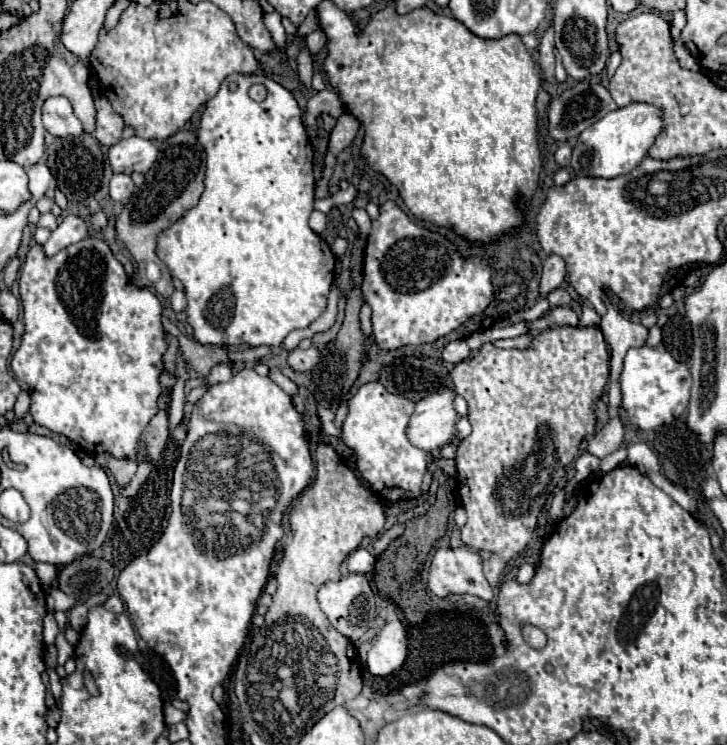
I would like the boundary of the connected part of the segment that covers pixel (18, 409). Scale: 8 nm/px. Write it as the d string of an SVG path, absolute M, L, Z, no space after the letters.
M22 392L16 400L16 406L14 406L14 412L16 412L16 418L22 418L26 412L30 410L30 394L28 392Z

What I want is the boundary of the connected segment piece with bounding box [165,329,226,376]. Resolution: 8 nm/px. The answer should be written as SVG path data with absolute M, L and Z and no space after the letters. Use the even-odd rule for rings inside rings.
M168 329L165 331L177 337L186 362L188 362L200 376L206 376L208 370L210 370L214 364L226 362L226 348L222 348L222 346L210 346L210 344L198 344L198 342L194 342L194 340L188 340L186 336L182 336L179 329Z

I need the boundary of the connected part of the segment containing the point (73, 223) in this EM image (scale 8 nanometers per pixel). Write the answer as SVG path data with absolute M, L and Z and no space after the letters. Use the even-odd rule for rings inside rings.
M66 216L60 226L52 232L50 240L42 246L42 252L50 258L58 254L58 250L64 250L66 246L80 242L88 236L88 224L80 216Z

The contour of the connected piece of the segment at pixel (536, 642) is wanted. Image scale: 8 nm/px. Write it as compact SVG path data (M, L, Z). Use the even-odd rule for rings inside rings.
M522 626L522 636L524 636L526 644L536 650L546 646L546 634L542 630L538 630L536 626Z

